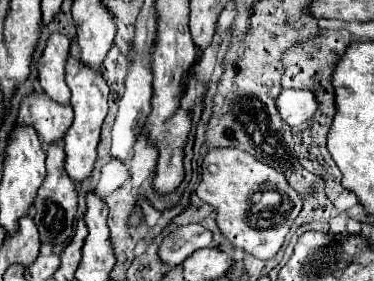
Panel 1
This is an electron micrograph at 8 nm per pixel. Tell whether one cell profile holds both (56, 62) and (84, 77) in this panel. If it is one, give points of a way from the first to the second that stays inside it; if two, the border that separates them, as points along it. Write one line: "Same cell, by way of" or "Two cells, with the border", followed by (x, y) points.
Two cells, with the border (70, 55), (68, 57), (68, 61), (66, 64), (66, 82), (68, 83), (68, 86), (71, 90), (70, 105)

